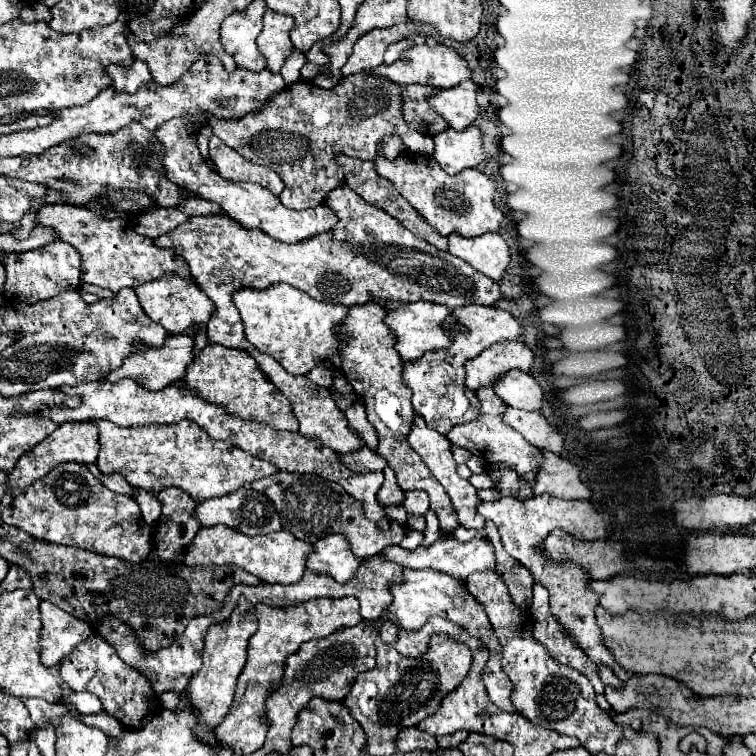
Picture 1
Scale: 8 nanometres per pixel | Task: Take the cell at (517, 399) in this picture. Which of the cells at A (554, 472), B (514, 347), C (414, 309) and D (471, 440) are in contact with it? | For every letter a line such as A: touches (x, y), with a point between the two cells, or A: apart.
A: apart
B: touches (507, 371)
C: apart
D: touches (499, 397)

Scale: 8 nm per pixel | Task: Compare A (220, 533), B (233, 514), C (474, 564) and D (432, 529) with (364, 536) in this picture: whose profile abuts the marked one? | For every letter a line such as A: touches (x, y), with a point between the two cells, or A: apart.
A: touches (296, 536)
B: touches (271, 502)
C: touches (388, 546)
D: apart

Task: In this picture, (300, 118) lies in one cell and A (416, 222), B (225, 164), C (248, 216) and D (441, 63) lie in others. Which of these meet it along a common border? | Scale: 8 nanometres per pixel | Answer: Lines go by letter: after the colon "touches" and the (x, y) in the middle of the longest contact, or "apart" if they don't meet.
A: touches (349, 156)
B: touches (251, 161)
C: touches (296, 209)
D: touches (383, 77)

